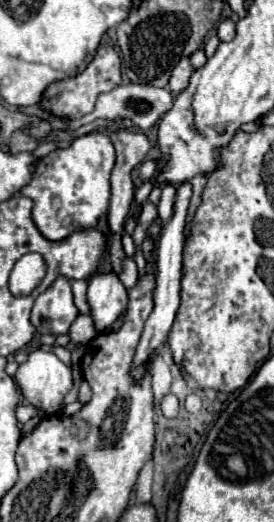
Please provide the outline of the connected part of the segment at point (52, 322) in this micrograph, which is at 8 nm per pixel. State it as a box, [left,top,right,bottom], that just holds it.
[30,277,78,335]

